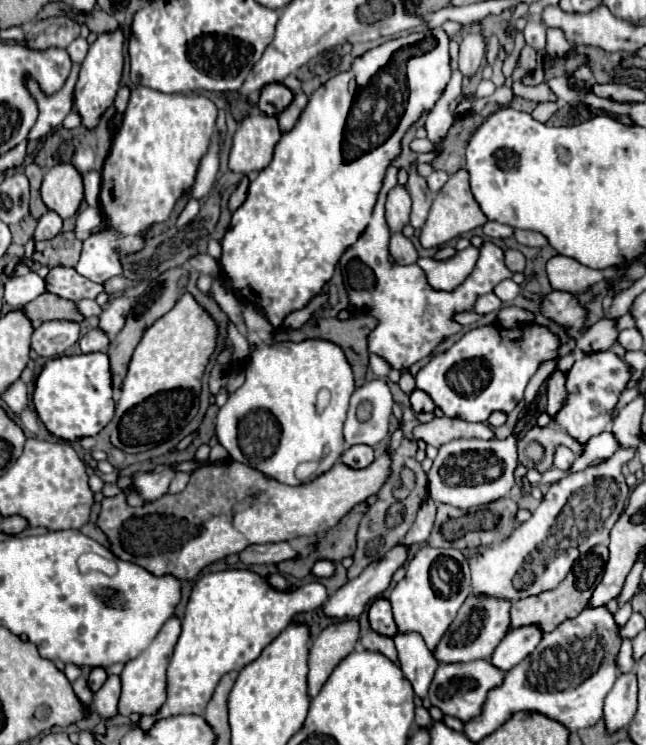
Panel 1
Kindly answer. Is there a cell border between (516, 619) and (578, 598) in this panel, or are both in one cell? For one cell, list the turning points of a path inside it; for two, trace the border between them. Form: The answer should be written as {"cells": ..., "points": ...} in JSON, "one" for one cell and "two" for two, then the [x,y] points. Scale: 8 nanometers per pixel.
{"cells":"one","points":[[542,615]]}

